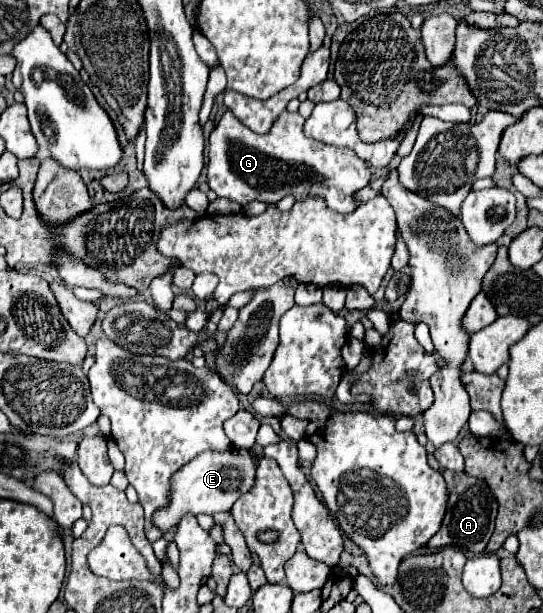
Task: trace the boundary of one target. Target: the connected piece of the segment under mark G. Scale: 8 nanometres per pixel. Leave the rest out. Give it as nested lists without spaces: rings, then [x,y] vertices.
[[[226,112],[208,138],[210,152],[206,176],[210,188],[220,198],[228,198],[242,206],[252,200],[274,204],[286,194],[294,194],[298,202],[308,196],[322,196],[332,210],[340,214],[354,212],[358,208],[354,194],[370,182],[366,162],[348,148],[328,146],[304,136],[302,126],[304,118],[298,112],[282,112],[268,134],[256,134],[240,124],[232,112]]]

